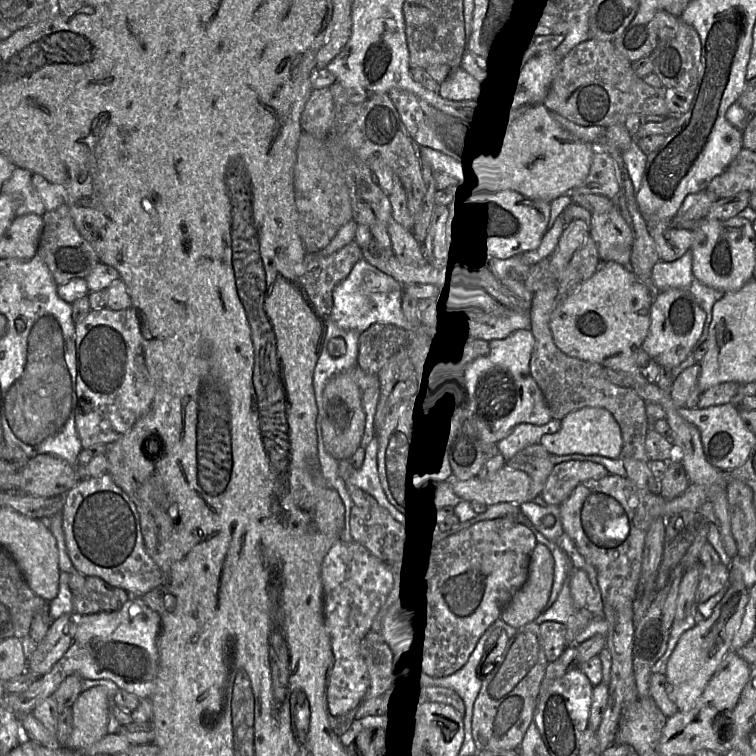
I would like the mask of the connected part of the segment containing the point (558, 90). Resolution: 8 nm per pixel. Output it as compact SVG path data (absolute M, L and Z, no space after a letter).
M592 38L574 47L560 61L544 106L583 127L625 125L630 114L669 117L665 88L653 88L638 78L632 62L616 50L613 41Z

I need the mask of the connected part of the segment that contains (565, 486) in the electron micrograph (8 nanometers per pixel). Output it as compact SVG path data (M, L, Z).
M570 460L554 466L548 476L540 499L547 505L559 506L572 491L586 480L598 480L607 476L609 472L601 464Z

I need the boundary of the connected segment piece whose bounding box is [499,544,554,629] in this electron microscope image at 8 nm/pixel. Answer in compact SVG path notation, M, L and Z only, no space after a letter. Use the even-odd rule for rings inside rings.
M537 544L532 552L528 577L502 611L499 620L518 629L544 612L554 581L554 559L548 548Z

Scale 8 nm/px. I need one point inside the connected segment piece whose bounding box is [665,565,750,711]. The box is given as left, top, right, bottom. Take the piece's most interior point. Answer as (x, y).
(699, 651)

